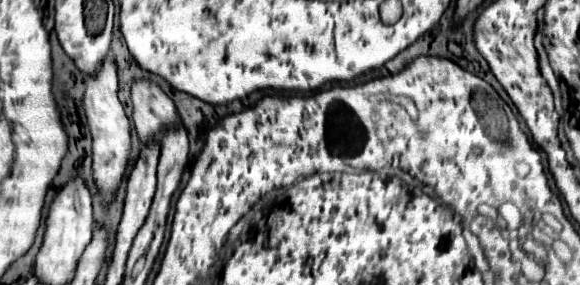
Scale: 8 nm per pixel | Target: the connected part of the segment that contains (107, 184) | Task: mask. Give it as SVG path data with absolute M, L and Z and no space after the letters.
M105 57L99 71L95 75L85 77L85 95L83 107L87 115L87 125L93 139L93 179L105 195L109 203L113 199L113 191L119 187L121 177L127 169L127 157L131 151L131 133L129 133L129 119L123 111L121 101L117 99L117 65L113 57Z

